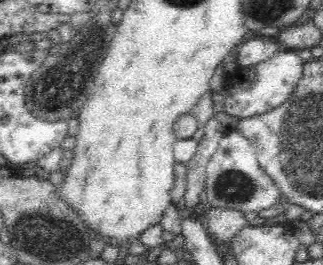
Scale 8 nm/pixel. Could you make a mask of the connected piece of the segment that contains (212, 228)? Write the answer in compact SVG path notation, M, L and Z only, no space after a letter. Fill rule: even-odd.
M210 208L206 211L206 220L208 220L208 234L218 247L224 245L225 249L238 231L250 225L245 219L245 213L236 209Z

